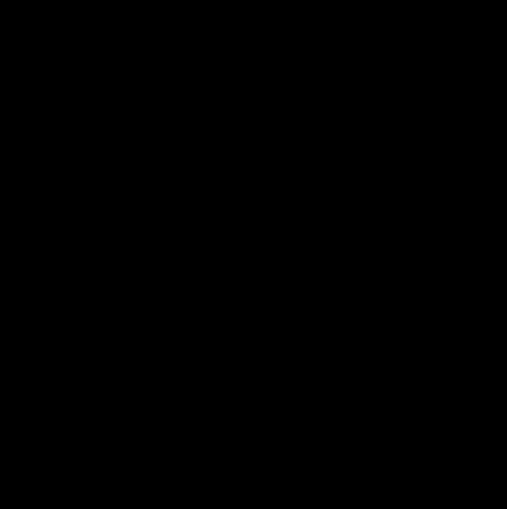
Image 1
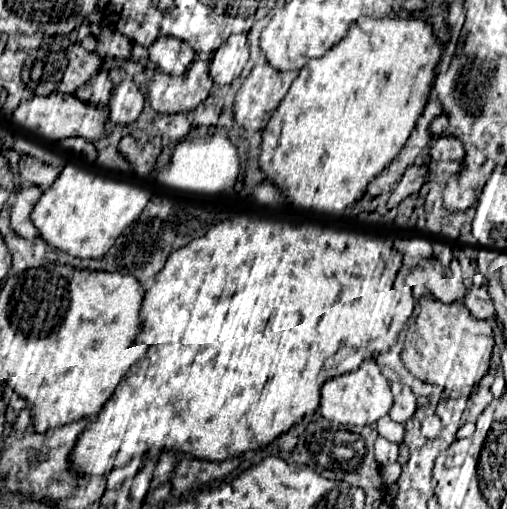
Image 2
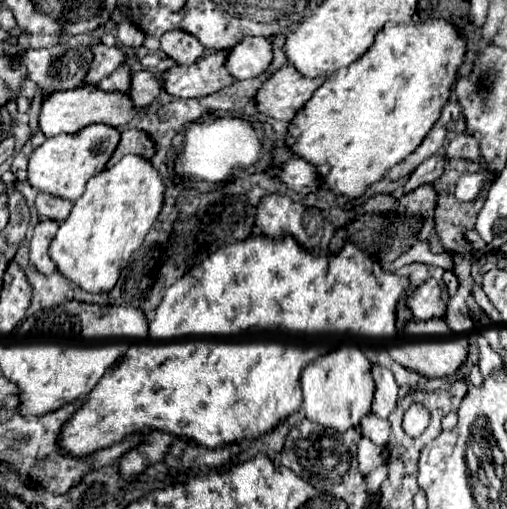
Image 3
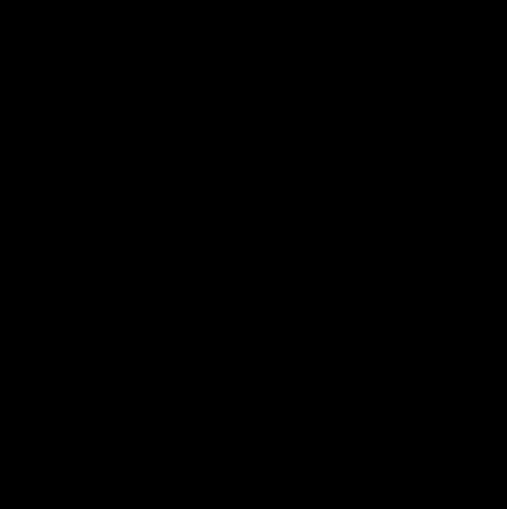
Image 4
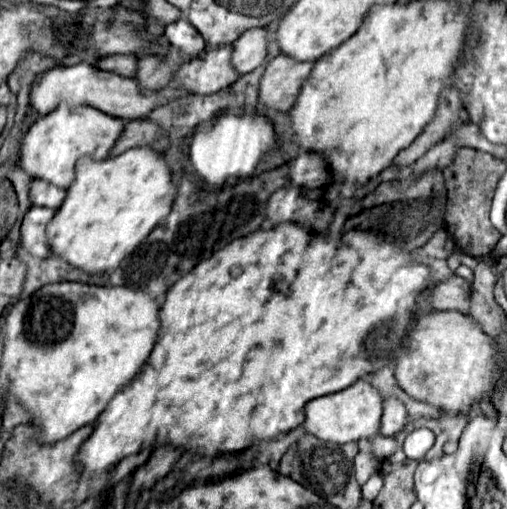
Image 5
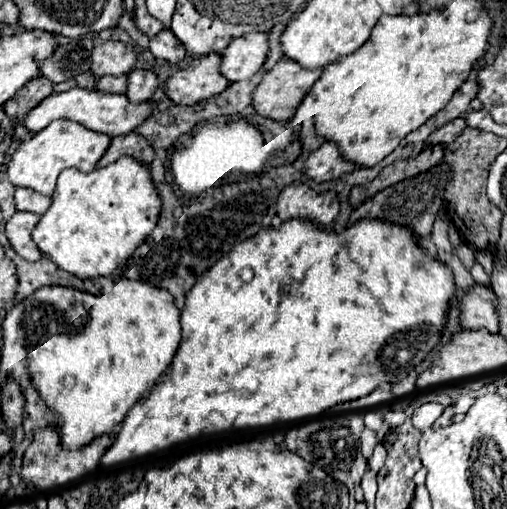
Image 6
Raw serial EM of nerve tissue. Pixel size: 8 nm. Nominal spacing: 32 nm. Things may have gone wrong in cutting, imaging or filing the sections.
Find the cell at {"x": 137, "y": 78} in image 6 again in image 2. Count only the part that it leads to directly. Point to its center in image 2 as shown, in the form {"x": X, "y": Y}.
{"x": 127, "y": 105}

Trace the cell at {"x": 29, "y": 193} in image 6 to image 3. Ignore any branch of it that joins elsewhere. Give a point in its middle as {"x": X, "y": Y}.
{"x": 47, "y": 206}

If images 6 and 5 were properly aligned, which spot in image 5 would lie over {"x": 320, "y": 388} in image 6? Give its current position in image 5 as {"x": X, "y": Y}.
{"x": 306, "y": 379}

